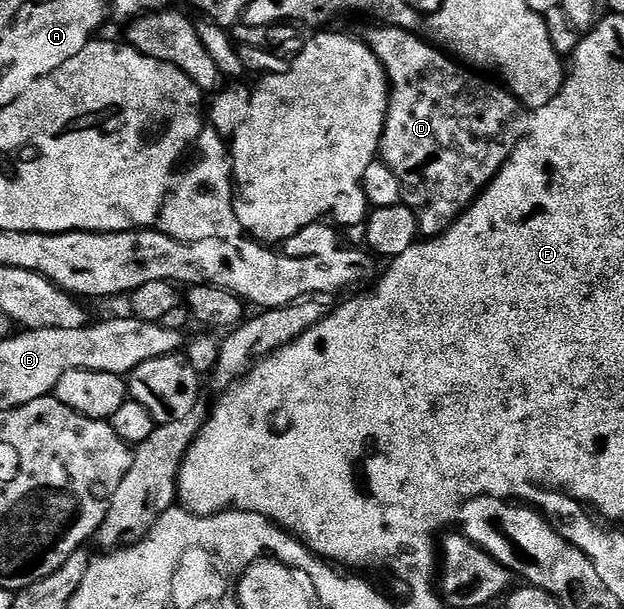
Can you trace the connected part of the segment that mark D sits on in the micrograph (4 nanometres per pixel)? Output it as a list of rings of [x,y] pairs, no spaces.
[[[374,25],[364,35],[364,41],[382,62],[386,81],[390,84],[390,104],[382,130],[380,159],[400,181],[401,202],[415,215],[418,235],[422,239],[435,239],[466,214],[478,194],[493,181],[496,173],[500,173],[518,143],[528,134],[530,119],[527,108],[505,86],[453,63],[450,60],[453,58],[445,50],[427,43],[413,31],[405,31],[393,25]]]

